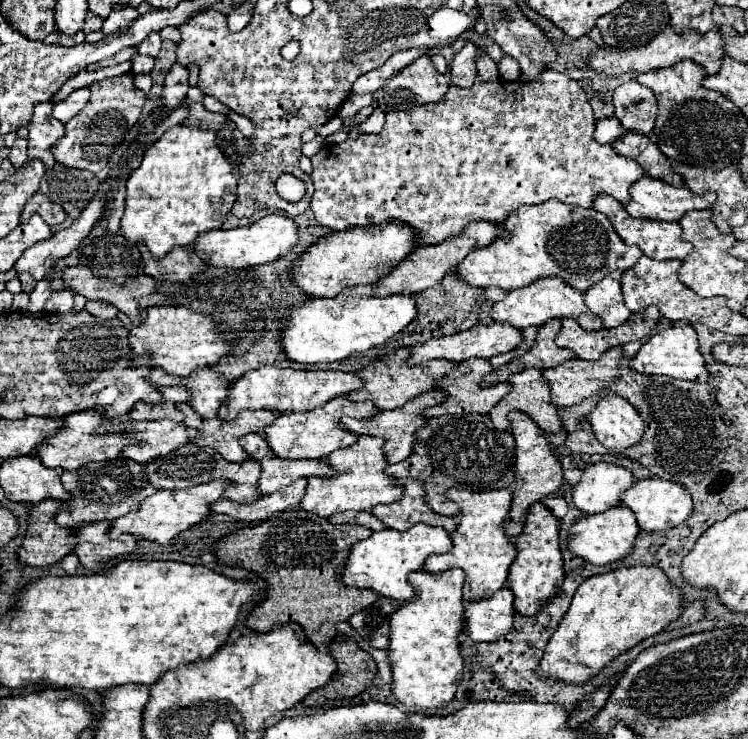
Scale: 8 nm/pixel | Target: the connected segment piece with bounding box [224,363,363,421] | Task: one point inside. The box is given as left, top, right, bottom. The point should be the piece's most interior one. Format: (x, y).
(270, 387)

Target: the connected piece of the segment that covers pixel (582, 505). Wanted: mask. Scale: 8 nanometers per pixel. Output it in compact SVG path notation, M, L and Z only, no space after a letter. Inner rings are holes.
M595 463L595 465L589 465L589 467L583 469L581 481L573 487L573 503L585 515L603 513L603 511L607 511L611 507L621 507L621 495L633 483L635 483L635 477L625 467L619 467L619 465L613 465L613 463Z

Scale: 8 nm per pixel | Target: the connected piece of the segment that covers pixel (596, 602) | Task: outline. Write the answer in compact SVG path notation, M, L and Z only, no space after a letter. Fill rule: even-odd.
M623 567L619 571L593 575L585 579L573 595L569 611L549 639L535 673L567 685L587 683L615 657L663 631L681 615L681 609L683 599L679 591L669 585L659 567Z

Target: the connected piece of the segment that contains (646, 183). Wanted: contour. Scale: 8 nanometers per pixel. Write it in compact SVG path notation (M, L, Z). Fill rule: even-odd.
M645 177L633 183L631 203L625 205L631 217L655 219L655 221L679 221L687 211L711 209L717 195L703 193L697 195L687 187L673 187L661 179Z

